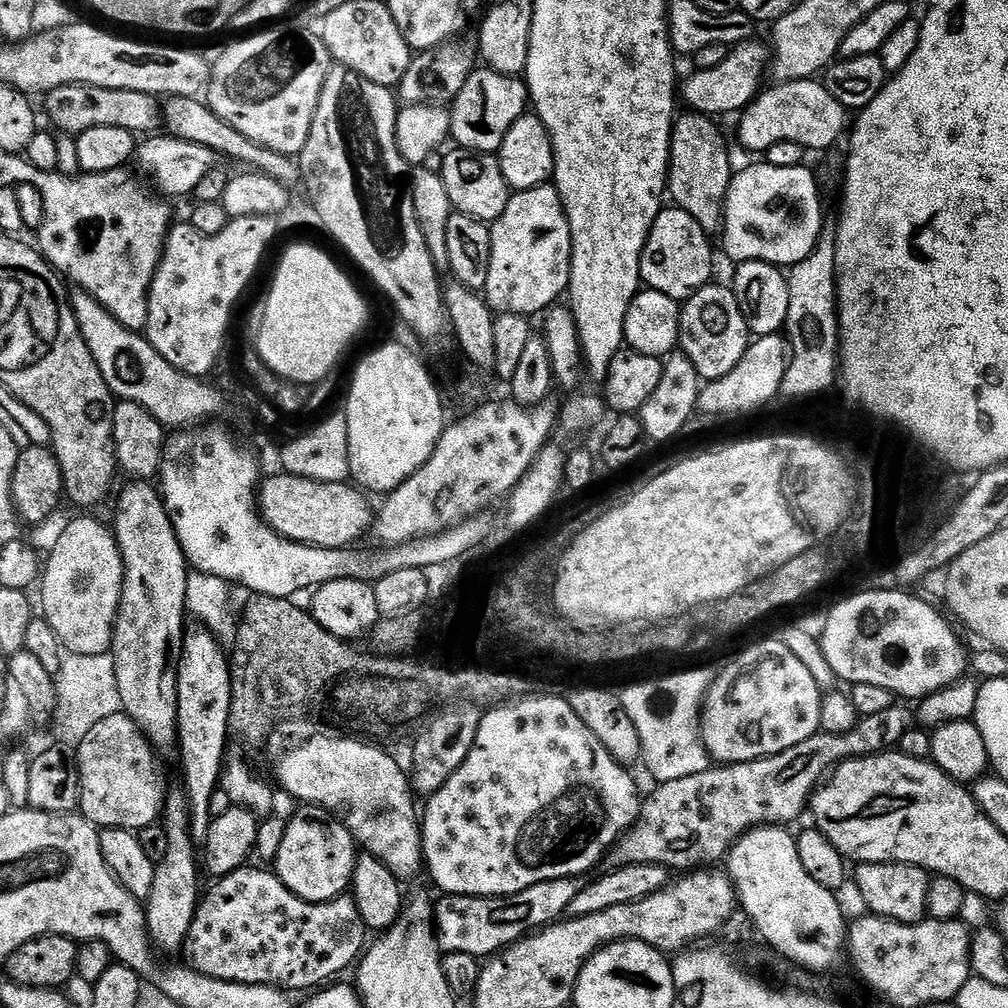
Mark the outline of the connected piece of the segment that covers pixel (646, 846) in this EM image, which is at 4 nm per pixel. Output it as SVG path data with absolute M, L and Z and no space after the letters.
M899 706L887 708L877 716L860 718L855 728L848 733L828 733L823 730L806 738L806 742L798 742L798 746L790 746L790 750L782 750L782 754L767 756L765 760L755 760L745 764L727 766L711 766L704 773L696 773L692 777L680 778L678 781L659 785L652 797L645 799L640 805L640 816L635 824L624 834L618 844L618 853L625 865L657 864L669 870L696 870L701 866L716 866L725 859L741 836L749 829L761 825L788 826L791 820L805 815L812 799L812 793L820 787L831 769L846 760L857 760L863 756L879 756L889 745L899 745L902 734L910 730L914 716Z

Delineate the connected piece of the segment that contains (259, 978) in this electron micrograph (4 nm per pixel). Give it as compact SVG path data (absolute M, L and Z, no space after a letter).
M245 866L239 868L236 872L230 873L229 876L221 876L215 881L216 884L212 888L212 893L205 895L203 900L197 905L196 913L192 919L192 925L188 931L188 937L184 940L184 947L182 949L183 955L188 955L186 961L187 967L197 972L202 976L209 976L214 980L221 980L226 983L236 984L261 984L266 987L274 987L278 989L287 990L289 992L304 994L307 988L310 990L319 989L321 986L327 985L329 982L335 981L336 975L339 972L344 972L348 967L351 969L353 965L359 961L362 953L366 948L366 929L362 918L358 914L356 901L352 899L351 895L345 894L336 897L335 900L328 900L324 904L311 904L302 898L298 898L292 893L276 875L275 871L268 870L263 872L260 868L252 868L253 866Z

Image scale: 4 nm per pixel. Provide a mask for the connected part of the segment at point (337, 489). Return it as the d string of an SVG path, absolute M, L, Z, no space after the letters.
M279 475L269 480L267 477L258 492L259 515L276 535L295 540L297 544L344 550L352 546L364 531L369 531L374 512L368 509L363 491L347 488L349 485L344 482L319 484L317 480L303 480L301 476Z

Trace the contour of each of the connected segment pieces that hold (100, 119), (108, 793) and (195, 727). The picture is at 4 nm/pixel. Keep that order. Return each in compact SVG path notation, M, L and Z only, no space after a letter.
M71 84L47 93L48 116L61 128L61 133L77 137L81 132L98 126L118 126L133 134L151 133L158 120L158 104L151 95L131 92L128 89L92 88L84 84Z
M124 711L103 716L90 734L75 749L76 769L80 775L79 815L97 829L127 828L141 830L155 825L166 808L164 780L160 777L160 764L156 761L157 749L144 731Z
M192 631L184 638L178 656L176 676L177 745L184 770L184 790L189 802L189 832L193 843L208 839L212 815L210 798L218 790L226 760L226 740L230 738L232 679L230 662L215 635Z

